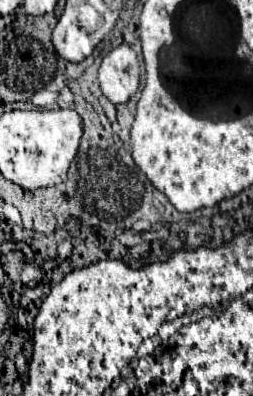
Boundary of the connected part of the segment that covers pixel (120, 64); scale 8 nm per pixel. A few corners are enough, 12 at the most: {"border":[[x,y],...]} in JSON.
{"border":[[122,44],[104,56],[100,90],[112,104],[140,86],[136,52]]}

